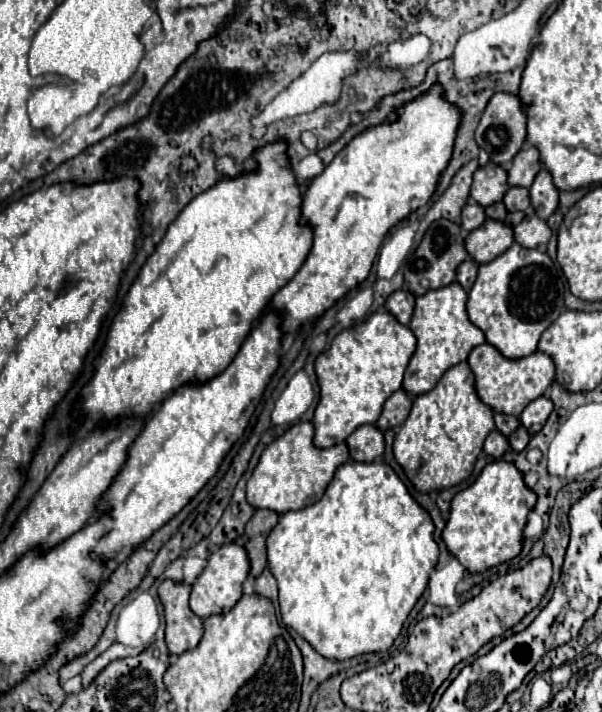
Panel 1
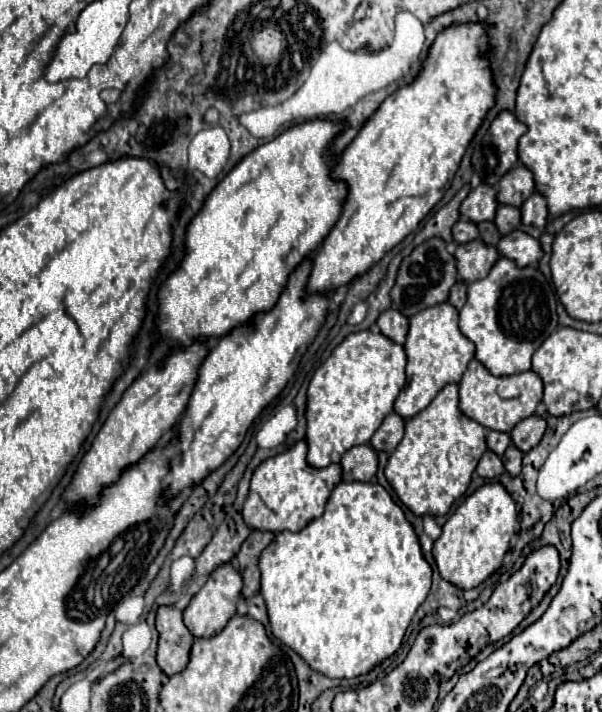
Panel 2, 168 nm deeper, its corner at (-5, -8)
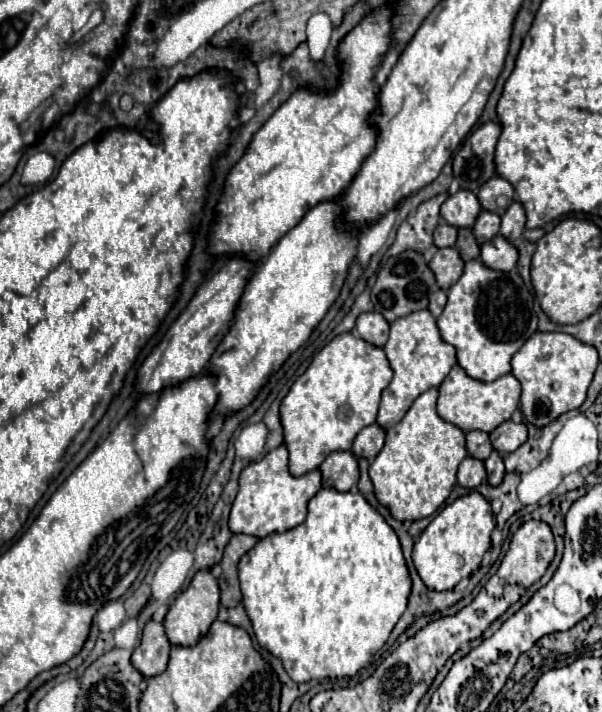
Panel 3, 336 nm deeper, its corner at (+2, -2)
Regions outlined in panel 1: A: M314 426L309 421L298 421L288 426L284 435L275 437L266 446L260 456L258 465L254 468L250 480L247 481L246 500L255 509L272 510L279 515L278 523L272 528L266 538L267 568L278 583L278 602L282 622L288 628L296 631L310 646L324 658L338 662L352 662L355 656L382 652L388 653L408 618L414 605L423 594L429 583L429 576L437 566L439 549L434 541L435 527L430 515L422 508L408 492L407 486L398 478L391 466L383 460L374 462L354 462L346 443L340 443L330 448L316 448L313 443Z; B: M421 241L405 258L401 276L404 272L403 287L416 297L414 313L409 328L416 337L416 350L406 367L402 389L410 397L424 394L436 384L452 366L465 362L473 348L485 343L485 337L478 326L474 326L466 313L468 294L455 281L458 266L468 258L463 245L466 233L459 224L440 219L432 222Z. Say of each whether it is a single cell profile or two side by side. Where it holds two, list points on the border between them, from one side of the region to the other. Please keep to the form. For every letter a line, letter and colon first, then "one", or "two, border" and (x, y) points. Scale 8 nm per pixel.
A: two, border (350, 460), (345, 461), (335, 471), (320, 499), (301, 509), (286, 511), (279, 515)
B: two, border (454, 281), (436, 289), (431, 289), (416, 297)

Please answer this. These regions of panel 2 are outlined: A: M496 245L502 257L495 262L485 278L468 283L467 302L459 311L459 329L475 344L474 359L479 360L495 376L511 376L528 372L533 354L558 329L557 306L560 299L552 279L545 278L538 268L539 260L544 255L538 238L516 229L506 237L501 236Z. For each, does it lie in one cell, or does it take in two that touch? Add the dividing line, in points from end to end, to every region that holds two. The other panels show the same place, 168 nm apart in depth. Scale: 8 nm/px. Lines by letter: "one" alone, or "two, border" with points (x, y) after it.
A: two, border (502, 257), (508, 257), (520, 267), (526, 265), (537, 267)

